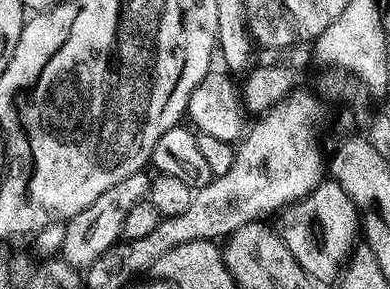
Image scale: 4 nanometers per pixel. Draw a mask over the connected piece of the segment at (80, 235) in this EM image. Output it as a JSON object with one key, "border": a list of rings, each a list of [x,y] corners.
{"border":[[[139,170],[126,176],[126,180],[118,180],[118,184],[106,188],[106,192],[102,192],[102,196],[98,196],[98,200],[94,200],[90,208],[67,219],[66,236],[62,247],[62,257],[65,261],[77,268],[87,268],[112,245],[121,241],[126,216],[136,204],[149,197],[152,178],[146,175],[144,170]]]}

